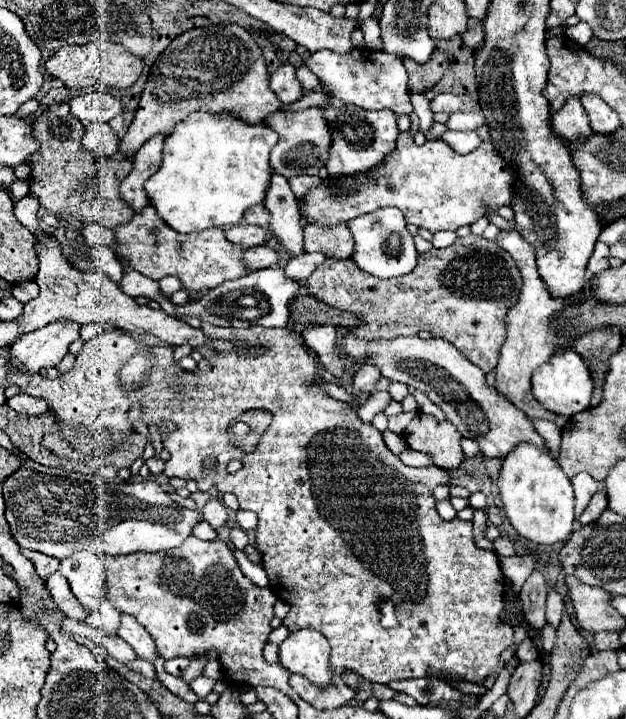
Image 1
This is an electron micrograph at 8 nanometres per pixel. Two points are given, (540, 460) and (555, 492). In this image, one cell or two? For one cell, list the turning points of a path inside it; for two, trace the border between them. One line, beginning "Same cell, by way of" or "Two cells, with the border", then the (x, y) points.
Same cell, by way of (549, 476)

